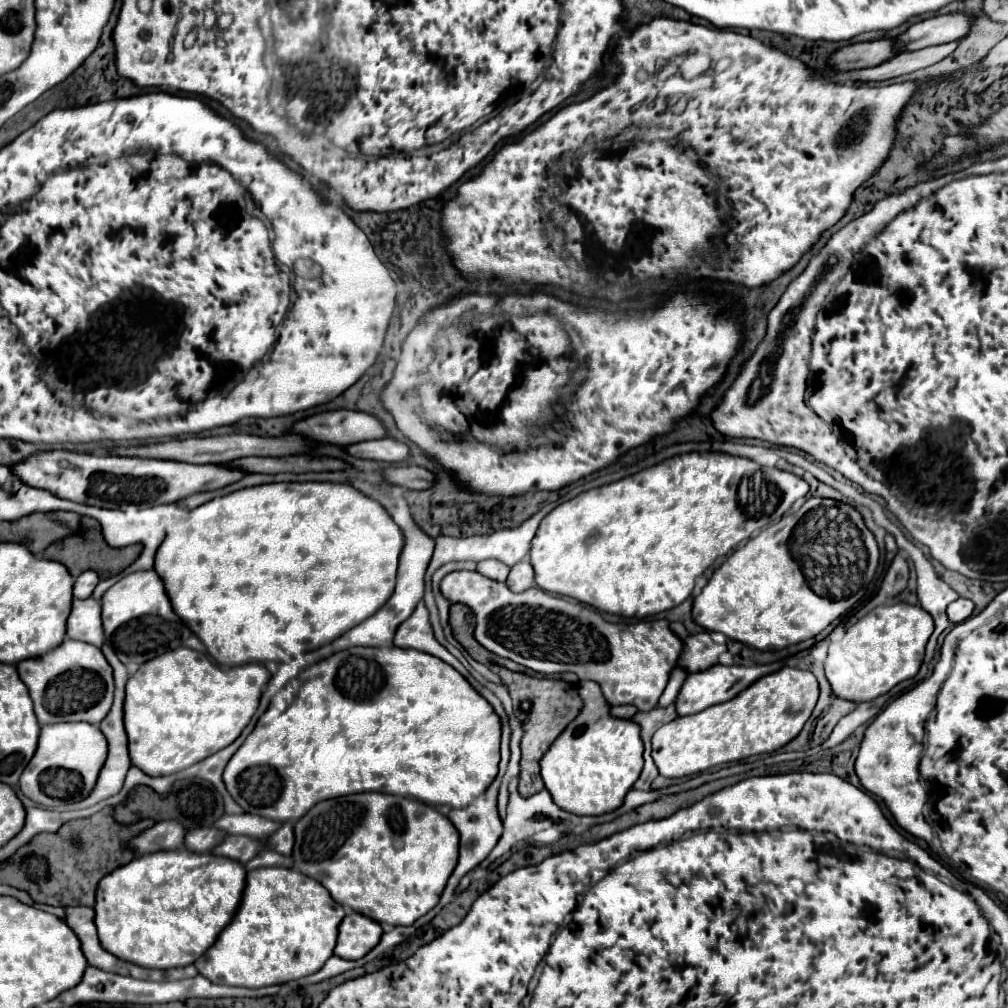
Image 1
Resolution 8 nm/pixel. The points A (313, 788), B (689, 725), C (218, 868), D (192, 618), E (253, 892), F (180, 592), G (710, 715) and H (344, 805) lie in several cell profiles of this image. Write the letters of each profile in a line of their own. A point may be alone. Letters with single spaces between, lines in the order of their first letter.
A
B G
C
D F
E
H

